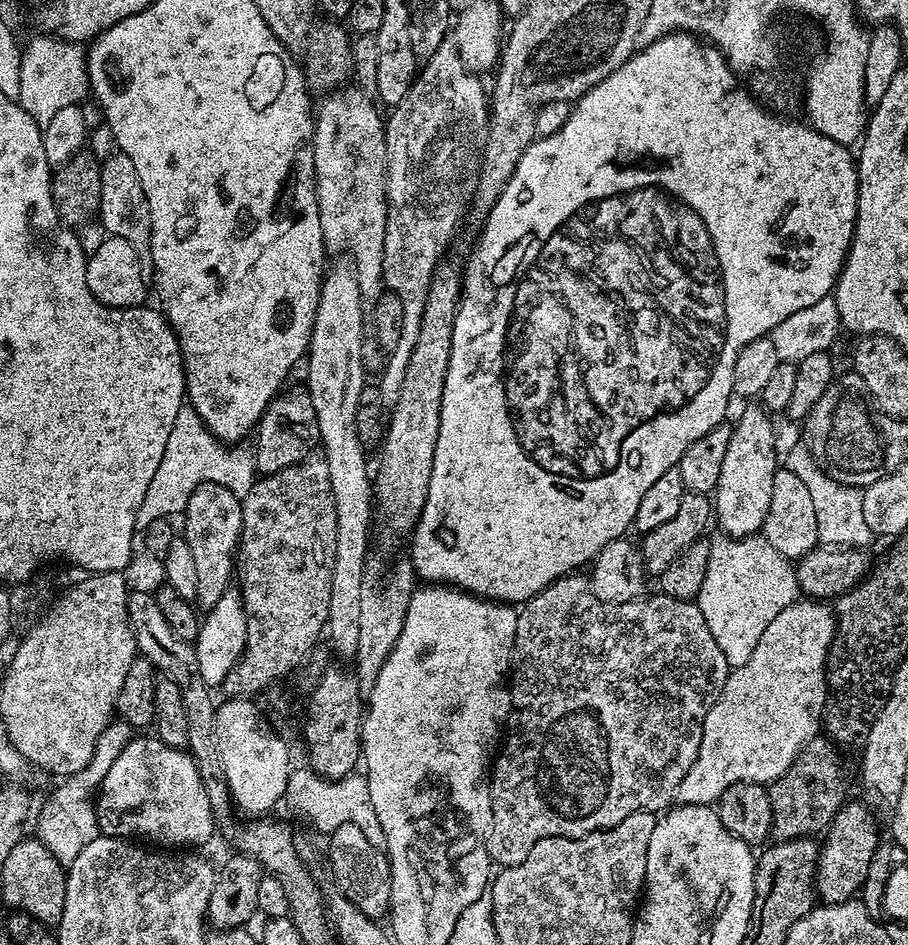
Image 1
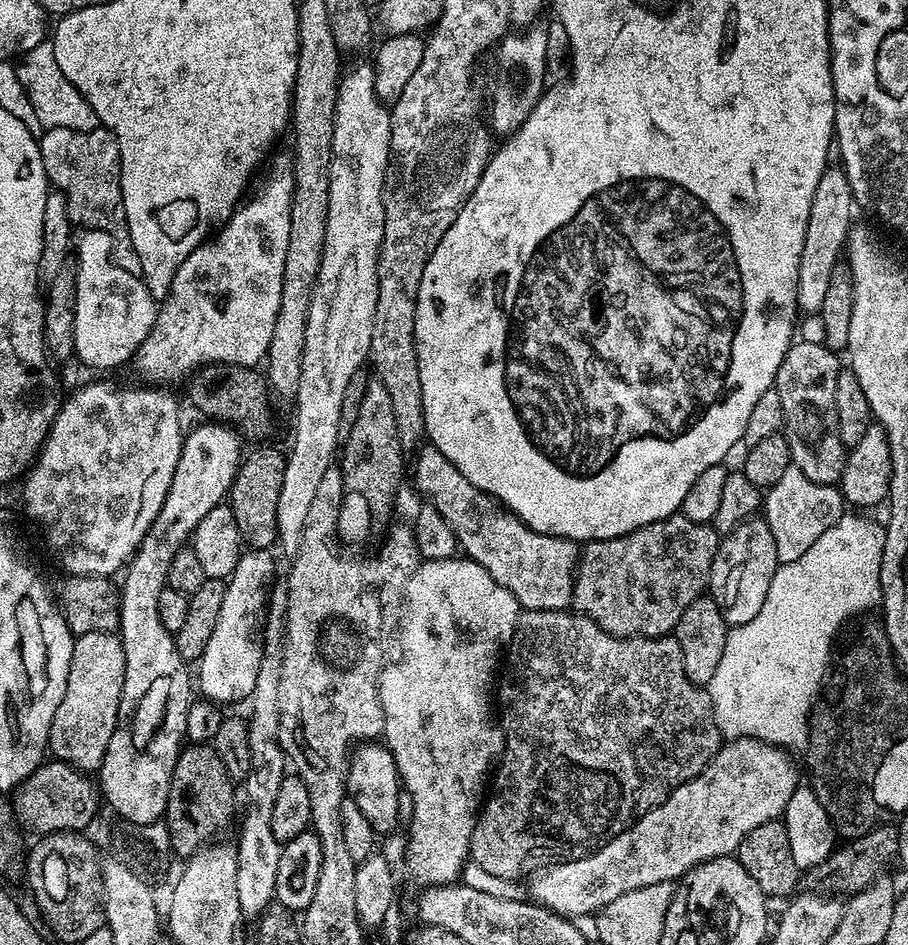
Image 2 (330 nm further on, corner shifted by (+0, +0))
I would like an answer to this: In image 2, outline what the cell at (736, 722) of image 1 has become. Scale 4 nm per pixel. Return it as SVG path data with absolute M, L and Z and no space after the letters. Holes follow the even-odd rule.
M743 736L741 740L727 741L718 751L712 755L712 760L700 771L697 776L690 778L682 786L678 786L668 796L666 802L662 802L654 810L650 810L646 815L639 817L631 826L619 832L614 839L608 844L602 845L597 852L591 852L589 856L583 856L577 860L565 860L558 864L550 864L547 868L535 873L531 877L532 880L532 896L531 899L537 904L542 904L549 908L551 912L557 912L559 916L567 916L569 918L577 918L576 916L591 917L600 909L606 907L610 902L622 896L626 891L638 890L639 887L651 886L654 883L676 882L679 876L687 877L699 864L704 864L707 860L713 860L719 856L732 856L736 849L739 848L742 838L746 838L746 834L750 830L754 830L754 826L762 826L762 822L770 822L771 820L780 820L786 810L786 802L790 802L790 794L794 794L794 790L798 787L796 780L796 768L792 765L792 760L785 749L780 748L777 744L767 744L761 740L752 740L749 736Z

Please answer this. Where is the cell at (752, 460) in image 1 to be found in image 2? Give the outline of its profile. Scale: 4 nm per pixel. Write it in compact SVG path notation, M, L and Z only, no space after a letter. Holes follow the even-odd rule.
M762 518L743 520L721 539L708 575L708 588L729 626L750 622L750 618L762 610L766 590L770 590L770 578L774 578L779 564L778 550L774 550L774 534L770 534L770 526Z

